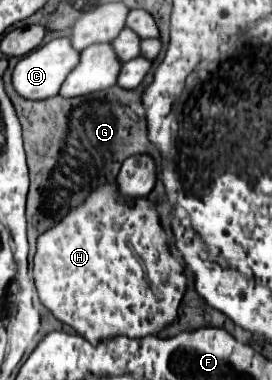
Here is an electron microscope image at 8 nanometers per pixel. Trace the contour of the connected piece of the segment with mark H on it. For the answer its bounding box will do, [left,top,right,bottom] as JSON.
[34,185,186,345]

